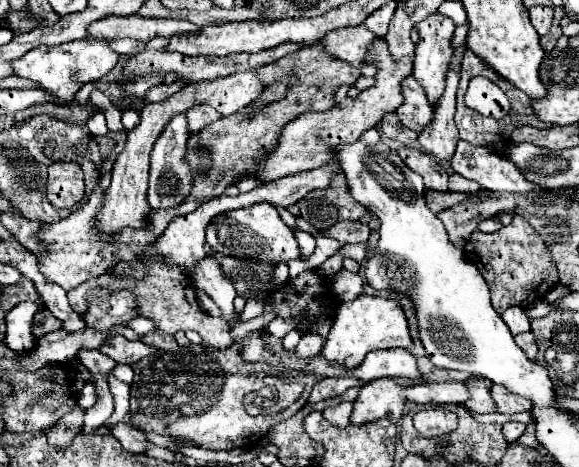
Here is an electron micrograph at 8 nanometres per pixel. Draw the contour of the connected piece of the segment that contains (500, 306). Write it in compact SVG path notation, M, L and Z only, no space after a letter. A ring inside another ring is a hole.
M518 214L514 216L510 226L504 226L494 234L474 230L470 242L466 242L464 246L464 252L488 282L488 288L492 292L492 306L500 314L510 306L526 308L532 300L546 298L546 294L558 284L556 264L552 262L550 254L546 254L546 244Z

